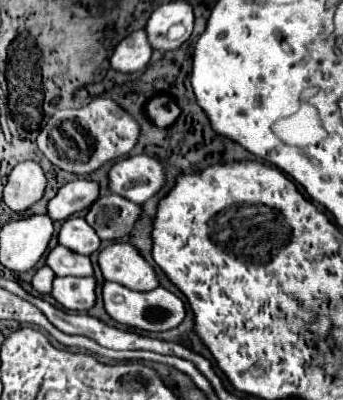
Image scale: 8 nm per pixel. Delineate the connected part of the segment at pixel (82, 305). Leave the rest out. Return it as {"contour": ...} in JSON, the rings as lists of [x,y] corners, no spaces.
{"contour":[[[56,277],[52,295],[70,311],[88,311],[96,303],[94,277]]]}

